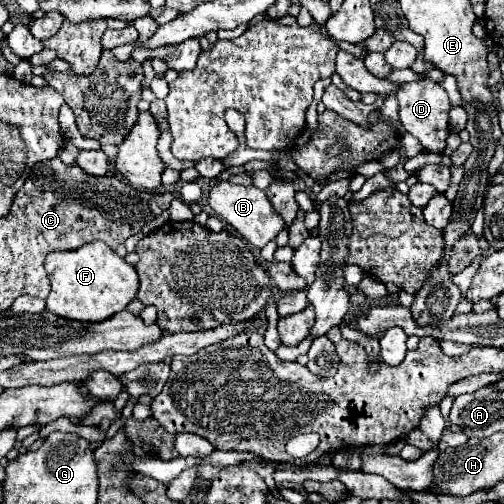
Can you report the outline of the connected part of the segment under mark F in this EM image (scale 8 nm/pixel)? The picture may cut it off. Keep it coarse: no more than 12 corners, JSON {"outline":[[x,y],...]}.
{"outline":[[106,243],[46,255],[46,309],[76,321],[122,311],[134,265]]}

